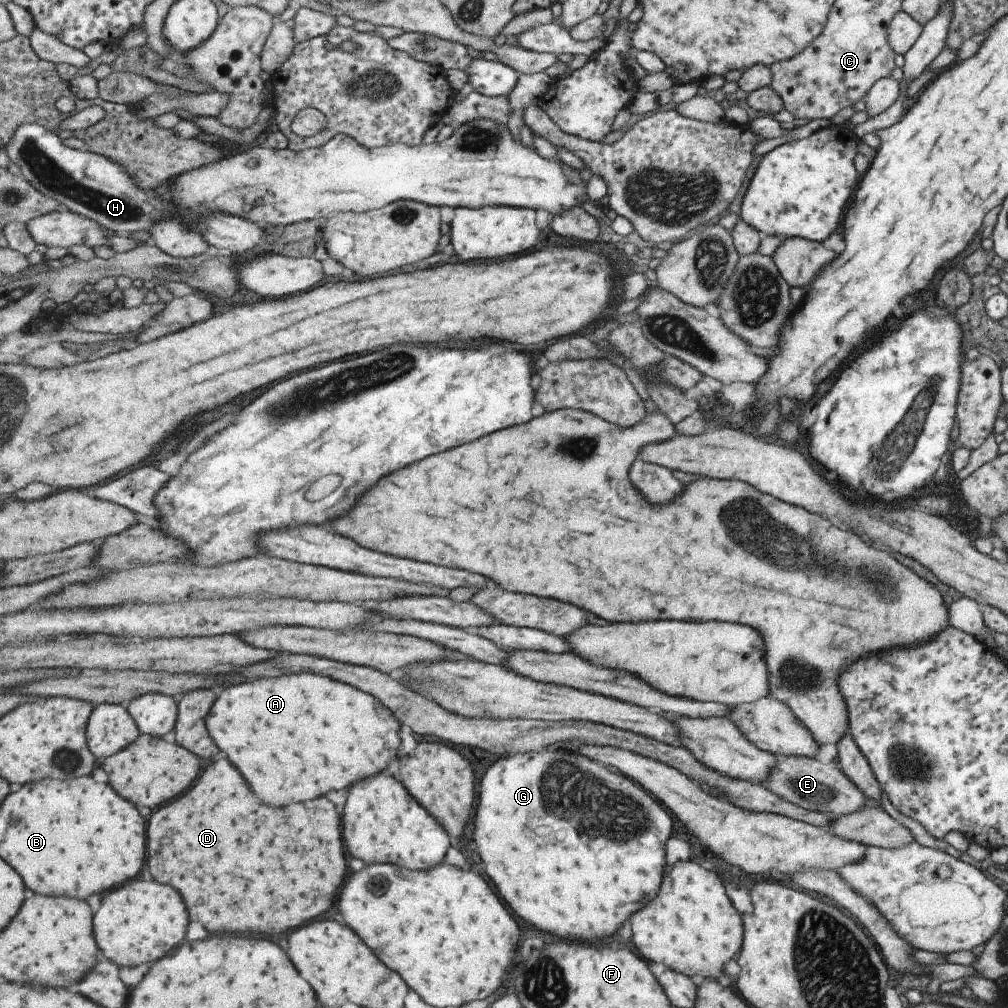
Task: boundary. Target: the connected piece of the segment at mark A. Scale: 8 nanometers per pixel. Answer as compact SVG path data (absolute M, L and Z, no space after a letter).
M320 674L262 678L223 688L206 719L213 738L221 744L221 750L229 754L233 764L245 772L245 778L253 784L253 792L261 796L261 802L289 806L319 798L331 790L351 788L359 780L379 775L389 766L391 758L397 758L401 750L400 720L372 694Z

